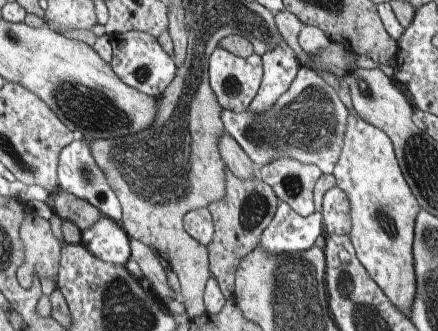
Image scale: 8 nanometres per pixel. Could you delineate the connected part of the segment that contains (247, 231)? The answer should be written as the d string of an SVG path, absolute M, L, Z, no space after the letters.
M263 177L252 181L230 178L230 186L226 188L224 198L207 206L215 228L212 242L207 248L209 269L227 300L235 298L235 274L241 260L259 246L261 234L270 224L279 203L273 188L263 181Z

